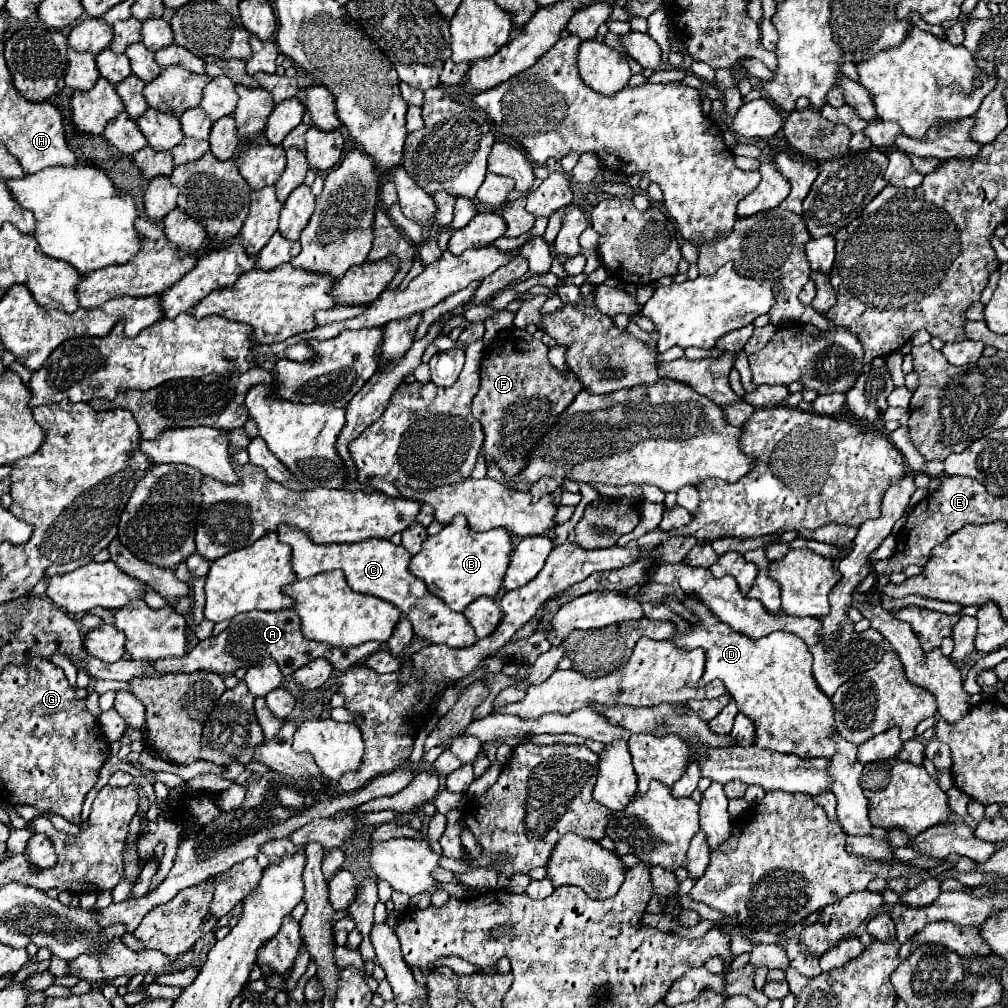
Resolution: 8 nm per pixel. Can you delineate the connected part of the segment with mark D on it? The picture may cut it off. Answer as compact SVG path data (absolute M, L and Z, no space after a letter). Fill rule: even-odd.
M644 583L638 591L638 603L664 603L664 597L676 597L696 613L698 623L688 623L690 629L680 633L674 629L672 643L682 651L702 647L706 651L706 667L700 685L708 685L720 679L726 691L734 697L738 711L748 715L756 725L756 745L760 749L772 749L778 753L792 753L798 757L832 757L834 741L830 733L834 729L832 701L820 691L812 677L812 655L808 645L788 633L774 631L762 639L750 639L748 635L732 631L728 625L718 621L706 605L700 605L696 597L674 591L670 585L648 585Z

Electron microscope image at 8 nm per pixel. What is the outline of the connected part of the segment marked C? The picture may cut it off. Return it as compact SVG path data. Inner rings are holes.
M280 525L278 539L292 547L290 563L298 579L306 579L322 571L342 569L346 575L346 583L352 591L384 599L396 605L402 613L406 613L418 637L430 639L432 643L444 643L454 649L470 647L478 641L466 617L462 613L452 611L444 601L430 595L424 581L420 581L408 571L410 553L402 545L394 545L388 539L368 539L352 545L316 545L314 541L308 541L306 533L300 533L300 529L292 529L292 525Z

